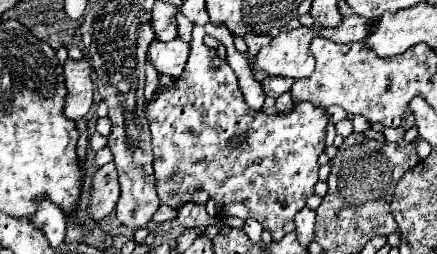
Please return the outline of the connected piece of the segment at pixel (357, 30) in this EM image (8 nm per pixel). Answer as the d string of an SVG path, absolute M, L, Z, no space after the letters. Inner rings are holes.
M350 16L350 18L344 18L342 24L336 26L336 28L326 28L326 26L314 24L312 30L320 38L334 40L336 44L346 44L346 42L360 42L366 36L366 32L368 32L368 24L370 22L366 18Z

